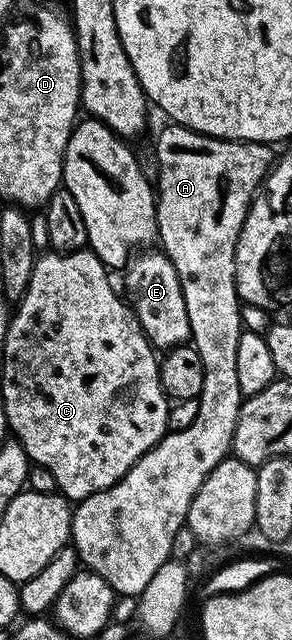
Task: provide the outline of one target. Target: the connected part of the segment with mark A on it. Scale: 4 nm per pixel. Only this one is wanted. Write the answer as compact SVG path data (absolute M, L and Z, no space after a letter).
M165 125L161 132L157 135L157 179L155 175L155 198L157 200L157 239L159 240L160 250L165 252L165 256L171 261L171 265L175 265L175 273L179 277L179 285L183 289L183 305L187 305L187 321L191 321L191 345L199 353L199 358L203 361L203 389L201 394L197 396L199 401L199 413L195 416L195 421L191 421L191 425L187 425L187 429L179 429L178 431L169 431L164 435L154 447L149 450L146 455L142 455L140 459L134 463L133 467L120 481L113 483L107 489L97 491L93 495L88 495L86 499L80 500L72 508L73 526L71 528L71 546L77 550L78 560L88 570L93 571L103 579L116 592L118 596L132 595L138 597L141 595L151 577L155 576L155 571L159 569L164 562L171 559L173 550L171 549L171 541L175 537L175 533L179 533L181 527L186 526L189 517L189 506L195 497L195 493L199 493L199 485L203 485L203 481L207 477L207 473L211 473L211 469L215 469L215 465L219 465L219 461L223 461L233 450L233 438L235 437L235 425L239 421L239 413L241 412L241 404L243 396L239 389L239 337L243 330L241 324L241 298L237 296L237 282L235 281L235 253L237 252L237 238L243 229L243 221L249 212L249 206L253 204L253 196L261 190L261 185L265 181L275 162L275 151L268 143L243 143L232 139L216 139L210 135L200 135L199 132L191 130L189 127L180 125Z

